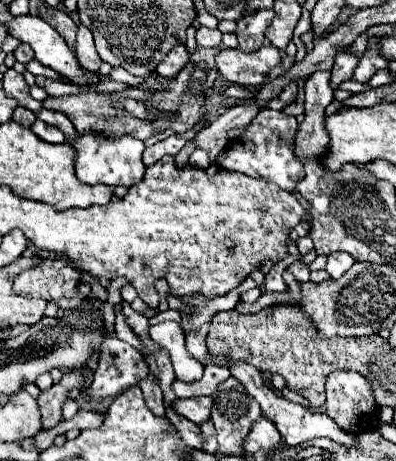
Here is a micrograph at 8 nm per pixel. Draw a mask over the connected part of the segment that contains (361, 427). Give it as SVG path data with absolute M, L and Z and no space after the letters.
M334 371L326 380L325 390L327 400L316 411L332 417L340 429L358 435L362 431L372 431L378 427L380 409L378 409L376 399L374 399L372 385L368 383L368 379L364 375L354 373L354 371Z

